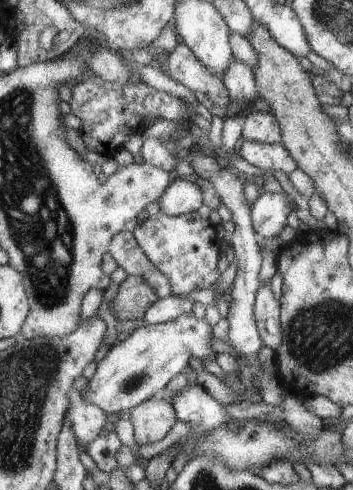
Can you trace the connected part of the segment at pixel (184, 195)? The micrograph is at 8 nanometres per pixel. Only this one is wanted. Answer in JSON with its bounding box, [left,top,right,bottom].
[158,178,205,217]

